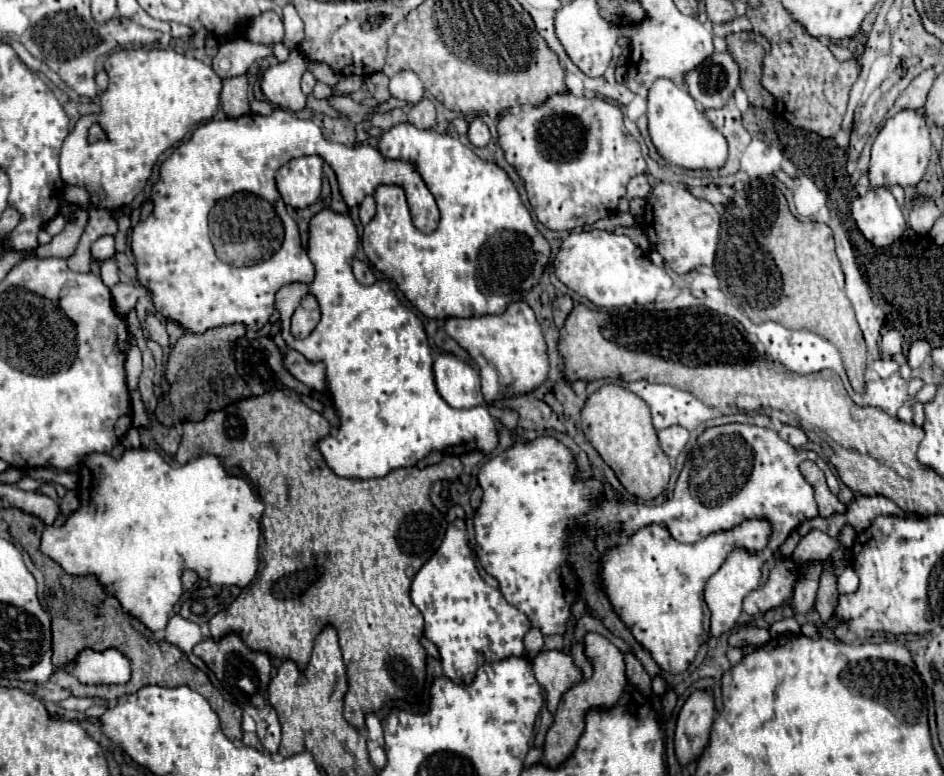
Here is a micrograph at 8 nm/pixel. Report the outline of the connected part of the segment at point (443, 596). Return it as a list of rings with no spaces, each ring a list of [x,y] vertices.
[[[464,520],[450,522],[440,548],[412,580],[412,602],[426,620],[424,636],[438,646],[444,676],[460,686],[470,684],[482,664],[522,656],[524,634],[530,628],[526,614],[508,604],[498,588],[490,588],[482,580],[464,532]]]

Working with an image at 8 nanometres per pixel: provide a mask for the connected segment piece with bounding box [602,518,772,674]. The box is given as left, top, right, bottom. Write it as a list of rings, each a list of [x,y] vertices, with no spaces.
[[[766,518],[744,520],[732,530],[710,534],[694,544],[676,542],[666,526],[640,528],[624,546],[602,558],[602,584],[622,622],[666,672],[680,674],[694,660],[704,636],[704,586],[734,548],[758,554],[768,544],[772,524]]]

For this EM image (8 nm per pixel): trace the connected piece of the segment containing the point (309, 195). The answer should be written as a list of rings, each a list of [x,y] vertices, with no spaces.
[[[300,156],[278,170],[276,186],[288,206],[308,208],[320,198],[322,164],[320,156]]]

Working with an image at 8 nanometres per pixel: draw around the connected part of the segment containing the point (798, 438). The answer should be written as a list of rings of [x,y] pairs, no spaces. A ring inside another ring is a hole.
[[[784,424],[784,426],[780,428],[780,438],[786,440],[788,444],[796,446],[796,448],[802,448],[802,446],[808,442],[806,434],[804,434],[800,428],[794,428],[794,426],[788,426],[788,424]]]

